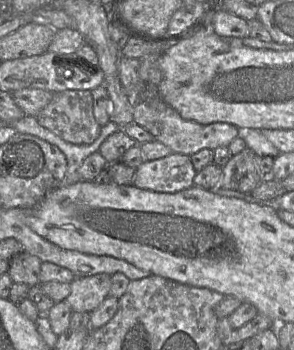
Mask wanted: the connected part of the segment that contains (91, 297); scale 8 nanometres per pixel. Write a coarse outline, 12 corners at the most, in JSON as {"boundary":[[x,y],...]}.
{"boundary":[[99,273],[71,282],[66,302],[91,313],[110,293],[111,275]]}

